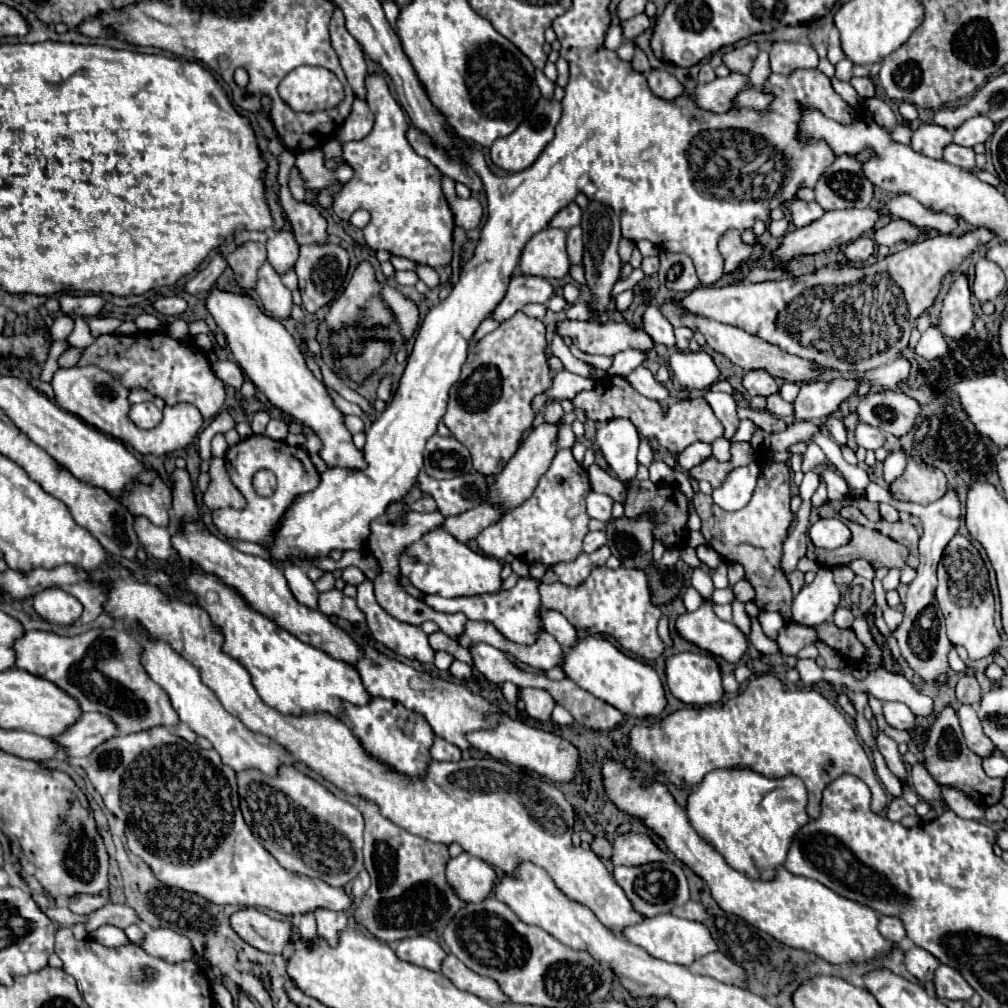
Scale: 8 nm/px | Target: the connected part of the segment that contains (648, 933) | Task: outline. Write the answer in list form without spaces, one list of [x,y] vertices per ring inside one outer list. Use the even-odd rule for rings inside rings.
[[[673,915],[645,917],[643,921],[621,929],[619,935],[625,937],[629,943],[645,949],[651,957],[663,959],[667,963],[677,963],[677,965],[691,965],[693,961],[697,961],[697,959],[701,959],[707,953],[713,953],[717,949],[715,941],[711,939],[711,933],[707,931],[707,927],[703,923],[679,919]]]

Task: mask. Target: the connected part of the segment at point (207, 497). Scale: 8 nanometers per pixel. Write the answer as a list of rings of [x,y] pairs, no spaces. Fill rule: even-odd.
[[[219,457],[213,459],[211,469],[209,469],[209,475],[211,475],[211,485],[205,491],[203,501],[205,501],[205,505],[211,511],[221,509],[221,507],[233,507],[233,509],[245,507],[245,497],[231,483],[231,479],[227,475],[227,469],[223,467],[223,463],[221,463]]]

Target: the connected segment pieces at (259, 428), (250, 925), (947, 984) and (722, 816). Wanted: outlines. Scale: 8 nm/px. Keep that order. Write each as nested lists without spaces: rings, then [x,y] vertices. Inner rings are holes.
[[[261,411],[254,414],[251,422],[251,428],[253,434],[263,434],[265,428],[270,420],[270,416],[267,412]]]
[[[253,907],[239,909],[229,923],[245,943],[263,953],[283,953],[291,943],[291,925],[287,921],[277,921]]]
[[[939,965],[935,969],[933,985],[935,985],[935,995],[939,999],[945,997],[945,999],[951,999],[951,1001],[957,1001],[957,999],[967,1001],[973,995],[971,985],[953,967],[947,967],[947,965]]]
[[[715,769],[687,797],[687,817],[733,869],[755,879],[771,879],[775,867],[783,865],[793,835],[809,821],[805,805],[807,789],[799,777],[769,779],[751,769]]]

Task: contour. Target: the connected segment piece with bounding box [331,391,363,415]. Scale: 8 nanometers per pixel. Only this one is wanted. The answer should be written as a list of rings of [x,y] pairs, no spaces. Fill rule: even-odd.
[[[331,391],[331,397],[335,399],[335,405],[337,405],[337,407],[339,407],[339,409],[341,409],[345,415],[361,415],[361,413],[363,413],[359,405],[345,401],[345,399],[343,399],[343,397],[339,397],[335,391]]]

